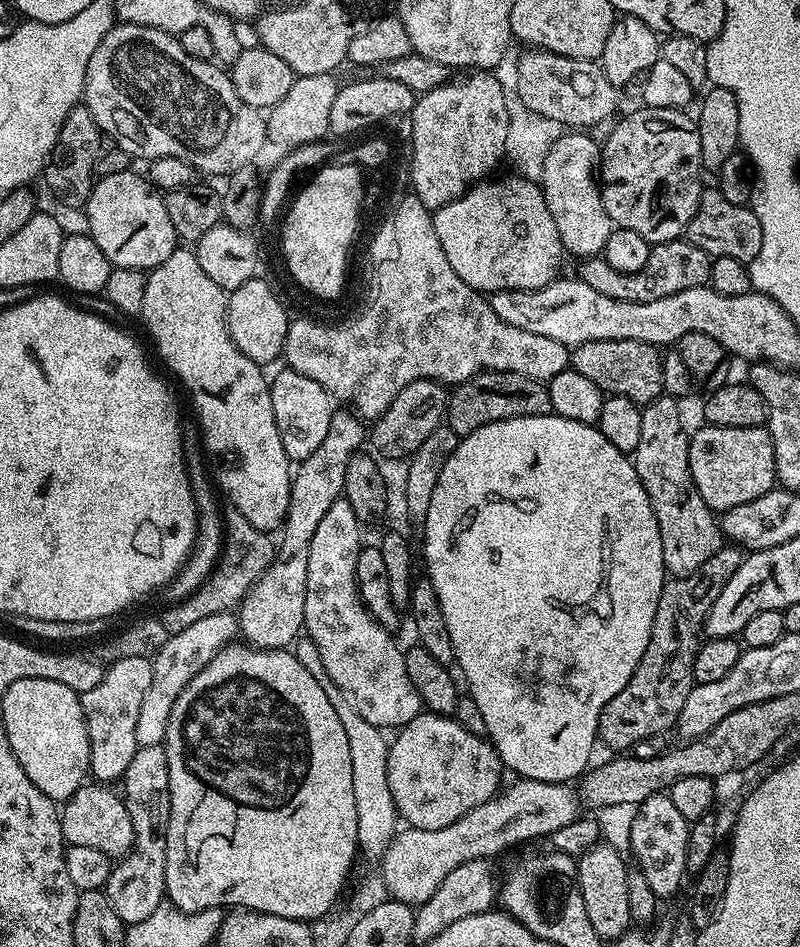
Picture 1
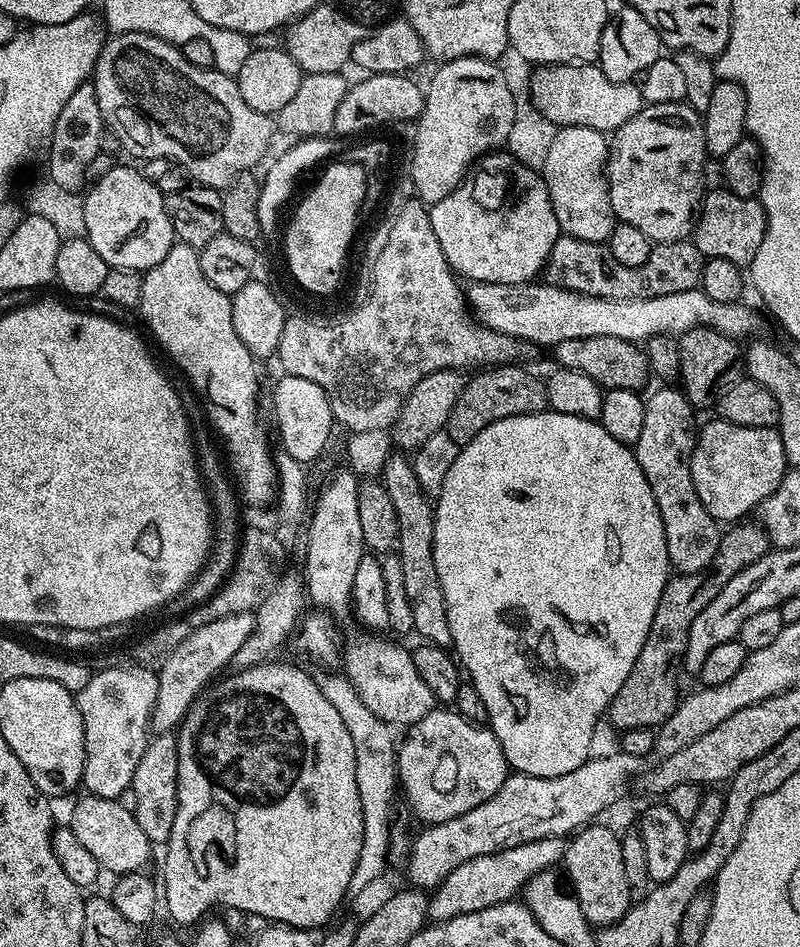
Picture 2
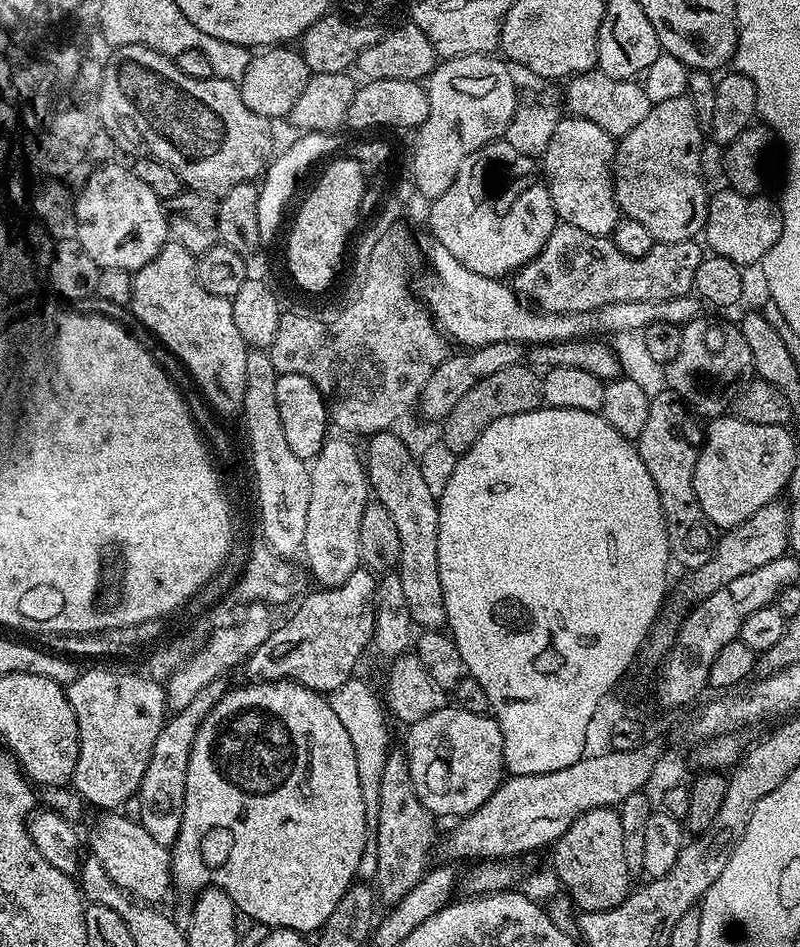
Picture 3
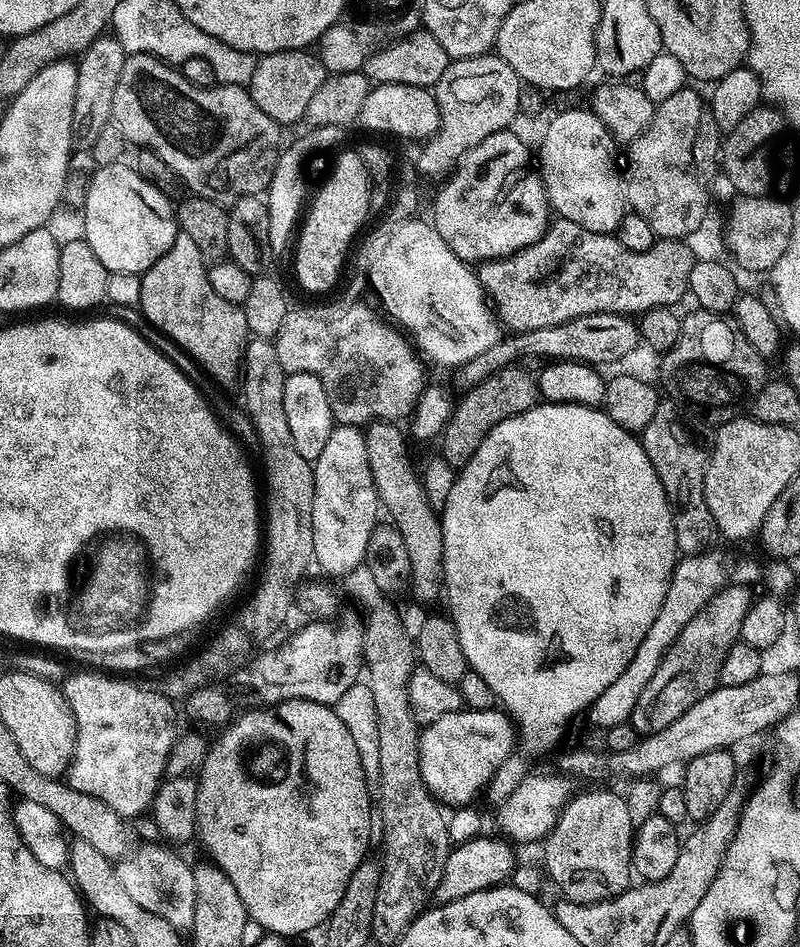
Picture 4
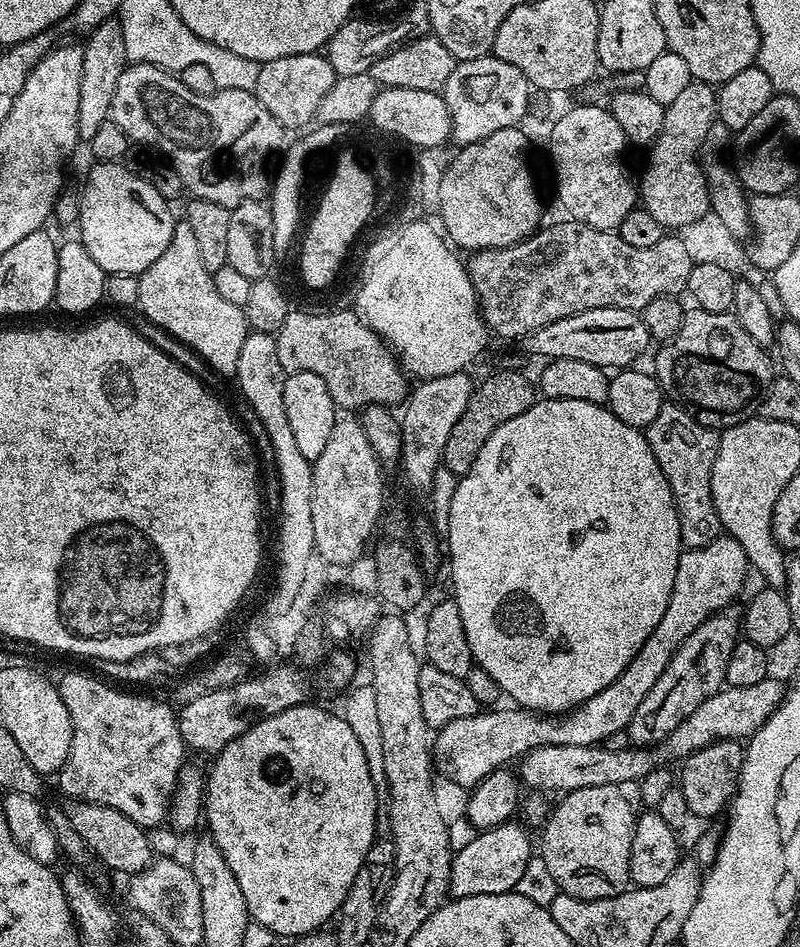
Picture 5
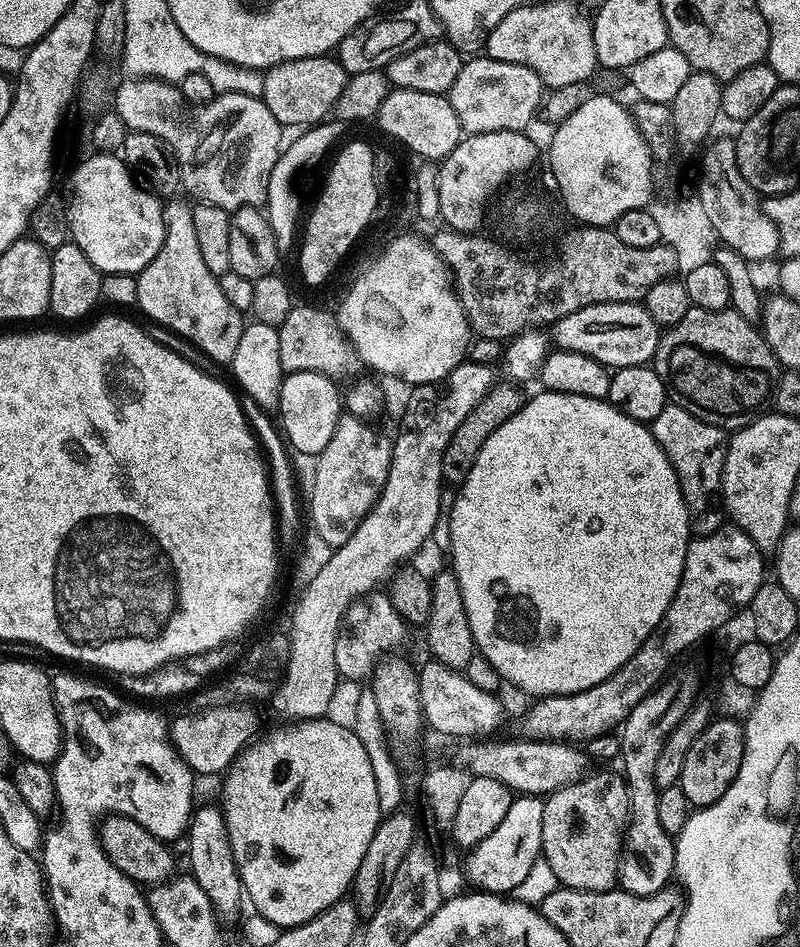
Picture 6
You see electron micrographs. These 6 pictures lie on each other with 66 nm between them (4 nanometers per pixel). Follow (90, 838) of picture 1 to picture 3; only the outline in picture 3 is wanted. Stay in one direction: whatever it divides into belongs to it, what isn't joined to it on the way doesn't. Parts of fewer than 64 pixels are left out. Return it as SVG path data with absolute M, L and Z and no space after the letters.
M108 810L92 828L91 855L96 856L102 864L106 874L124 892L156 906L159 900L168 896L168 891L173 891L172 882L172 853L167 847L158 842L140 825L139 819L120 816L119 811Z

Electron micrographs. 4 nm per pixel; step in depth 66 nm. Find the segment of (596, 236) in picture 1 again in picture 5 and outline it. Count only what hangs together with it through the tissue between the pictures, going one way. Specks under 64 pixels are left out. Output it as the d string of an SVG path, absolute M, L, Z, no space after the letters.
M580 104L577 108L572 108L568 113L557 115L556 125L552 131L551 138L548 139L546 145L546 151L552 155L552 172L556 175L556 196L560 199L560 204L565 208L567 215L573 220L582 222L586 226L594 226L598 230L603 232L610 232L619 229L622 218L626 218L626 214L630 214L632 208L637 207L638 204L638 188L634 183L634 176L628 173L628 164L624 161L624 147L626 147L626 141L624 139L624 131L622 126L618 126L618 122L614 122L614 118L609 114L607 107L601 106L600 108L596 104Z

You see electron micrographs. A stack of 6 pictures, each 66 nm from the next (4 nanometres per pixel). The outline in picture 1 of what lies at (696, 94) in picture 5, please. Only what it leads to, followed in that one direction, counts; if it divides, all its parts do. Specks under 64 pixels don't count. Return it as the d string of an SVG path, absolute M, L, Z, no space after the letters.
M640 106L637 112L632 112L629 116L622 117L621 115L611 125L613 126L612 133L602 140L598 161L598 179L606 214L610 214L615 227L634 230L642 234L642 238L646 238L651 245L681 239L687 233L688 223L698 210L702 191L700 143L696 121L691 115L688 117L688 114L682 108Z

